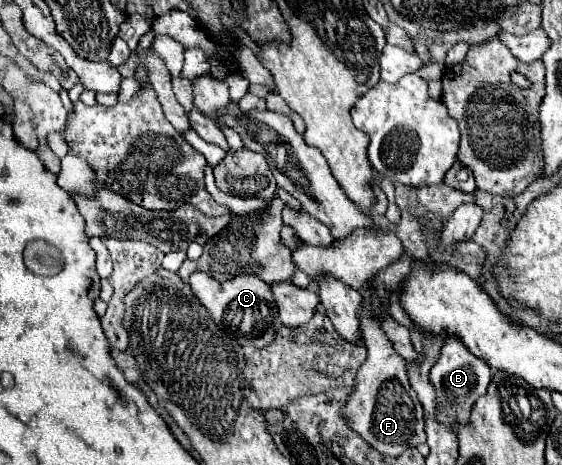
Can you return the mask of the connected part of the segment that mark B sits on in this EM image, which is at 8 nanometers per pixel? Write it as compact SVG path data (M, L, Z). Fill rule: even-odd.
M452 337L452 341L444 343L444 347L440 351L440 359L432 367L430 377L432 377L430 381L434 383L438 401L440 401L438 421L456 431L460 423L468 421L470 409L476 403L476 399L486 393L486 387L492 379L492 369L488 369L486 361L480 361L480 357L474 357L472 353L468 353L468 349L464 349L464 345L460 345L460 341L456 341L456 337Z

